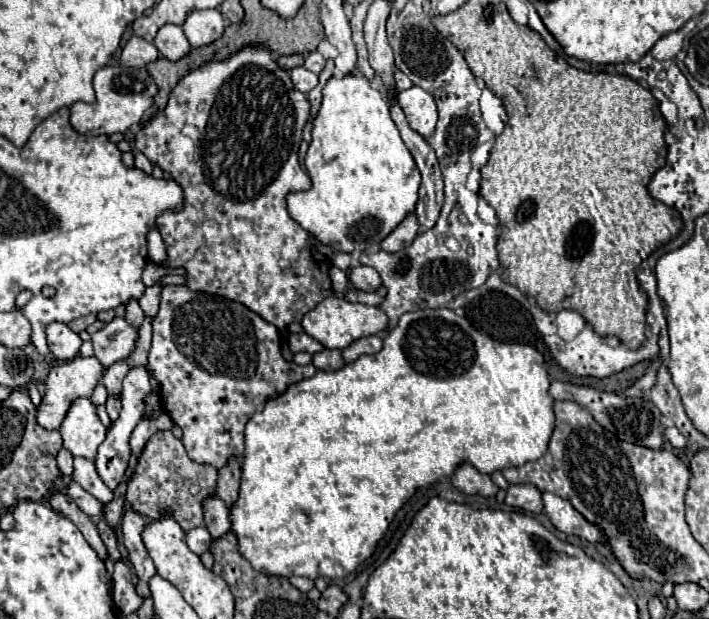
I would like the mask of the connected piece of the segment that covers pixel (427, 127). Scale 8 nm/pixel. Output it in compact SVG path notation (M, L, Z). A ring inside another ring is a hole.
M414 85L398 93L398 103L406 113L408 125L414 131L418 131L424 139L432 137L432 131L436 131L436 123L438 123L438 109L434 97L422 87Z

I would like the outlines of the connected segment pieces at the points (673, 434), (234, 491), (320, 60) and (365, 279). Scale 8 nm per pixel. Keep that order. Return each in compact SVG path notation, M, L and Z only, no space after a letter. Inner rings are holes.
M668 427L664 435L666 435L666 439L670 441L670 445L676 447L676 449L682 449L682 447L686 445L686 437L684 437L676 427Z
M230 459L228 465L224 465L218 471L216 495L226 503L228 509L232 509L232 503L236 503L236 495L240 493L240 479L242 479L242 471L238 459Z
M312 51L312 53L306 55L304 67L306 67L308 71L312 71L312 73L318 75L318 73L324 69L324 65L326 65L326 61L324 61L324 57L322 57L318 51Z
M358 265L358 267L350 269L350 283L358 291L378 291L382 285L380 275L376 275L376 271L366 265Z

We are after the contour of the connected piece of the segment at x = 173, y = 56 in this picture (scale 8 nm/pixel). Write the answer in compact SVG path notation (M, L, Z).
M178 25L160 27L160 31L156 33L156 39L154 39L154 45L170 61L178 61L180 57L184 57L190 51L190 43L188 43L182 27L178 27Z

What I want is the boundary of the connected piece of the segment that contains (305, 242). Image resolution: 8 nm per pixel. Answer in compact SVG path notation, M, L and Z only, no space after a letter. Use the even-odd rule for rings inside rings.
M248 45L224 61L208 61L192 69L178 81L164 111L150 117L136 133L136 149L142 151L152 165L158 165L168 177L180 183L184 191L182 209L168 209L156 219L156 227L166 243L168 257L164 267L170 271L182 267L186 271L188 289L244 303L278 329L300 323L320 299L332 295L328 275L330 261L314 255L310 233L304 231L286 209L288 193L308 191L312 187L296 155L308 115L310 103L306 95L294 89L290 73L276 63L272 51L260 45ZM184 125L196 125L200 129L200 141L194 149L196 169L192 173L188 173L188 139L180 131Z

